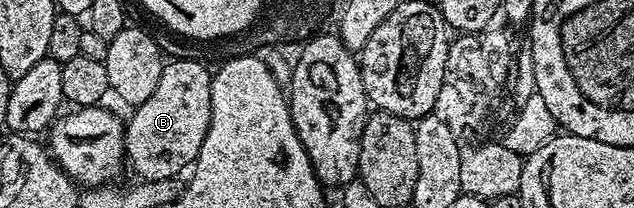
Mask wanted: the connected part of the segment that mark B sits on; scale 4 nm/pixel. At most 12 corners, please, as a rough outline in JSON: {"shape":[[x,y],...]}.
{"shape":[[172,59],[131,110],[127,164],[180,175],[210,127],[212,73]]}

